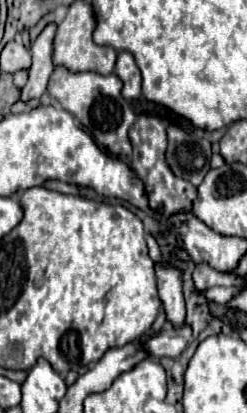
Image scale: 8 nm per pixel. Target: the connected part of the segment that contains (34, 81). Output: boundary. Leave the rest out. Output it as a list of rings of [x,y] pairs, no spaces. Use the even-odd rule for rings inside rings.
[[[51,22],[43,28],[43,32],[37,36],[37,40],[31,46],[33,64],[29,68],[29,80],[21,90],[21,100],[27,102],[29,98],[39,98],[49,82],[49,76],[55,68],[53,64],[53,38],[55,38],[57,24]]]

